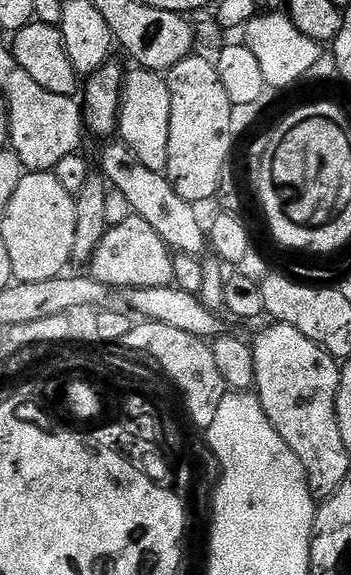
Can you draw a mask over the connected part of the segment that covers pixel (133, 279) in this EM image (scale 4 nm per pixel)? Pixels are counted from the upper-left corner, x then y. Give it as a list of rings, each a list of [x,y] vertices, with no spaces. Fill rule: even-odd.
[[[132,214],[106,231],[90,260],[88,272],[96,282],[106,284],[112,290],[171,286],[174,284],[174,256],[164,238],[160,238],[160,234],[156,234],[156,230],[152,230],[144,218]]]

